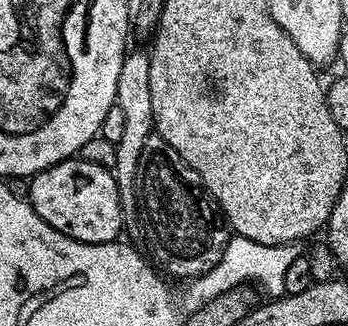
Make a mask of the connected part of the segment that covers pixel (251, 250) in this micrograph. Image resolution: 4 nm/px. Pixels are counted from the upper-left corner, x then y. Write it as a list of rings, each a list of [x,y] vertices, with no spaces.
[[[238,235],[232,236],[228,240],[225,251],[221,255],[218,263],[208,271],[194,278],[195,301],[202,303],[221,295],[225,291],[235,289],[238,285],[254,283],[260,290],[271,293],[272,298],[284,296],[283,284],[285,283],[285,271],[289,271],[289,266],[293,264],[293,259],[301,256],[301,249],[298,244],[289,245],[266,245],[257,243],[253,239],[245,239]]]

